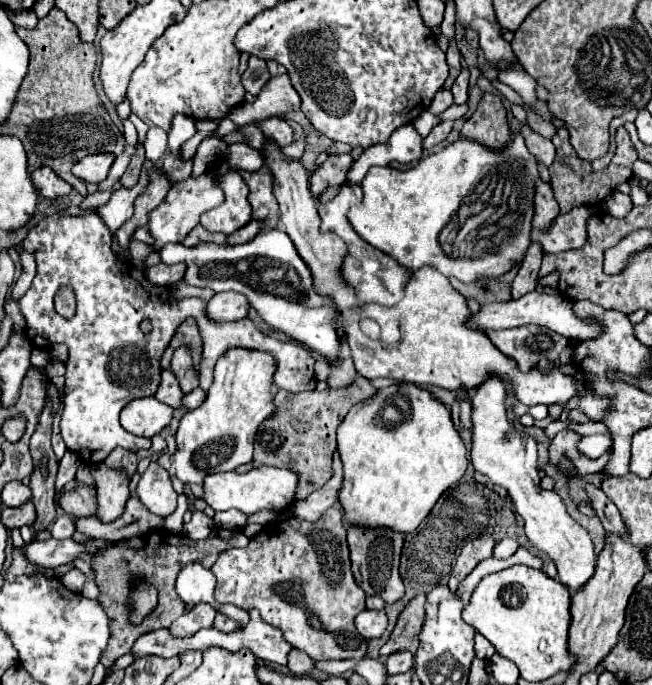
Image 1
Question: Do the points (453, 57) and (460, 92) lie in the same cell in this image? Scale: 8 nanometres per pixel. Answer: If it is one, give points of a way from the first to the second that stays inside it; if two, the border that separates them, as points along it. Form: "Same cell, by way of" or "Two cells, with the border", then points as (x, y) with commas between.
Two cells, with the border (451, 89), (453, 83), (456, 81), (456, 78), (458, 78), (458, 76), (460, 75), (460, 72), (463, 70), (464, 66)

